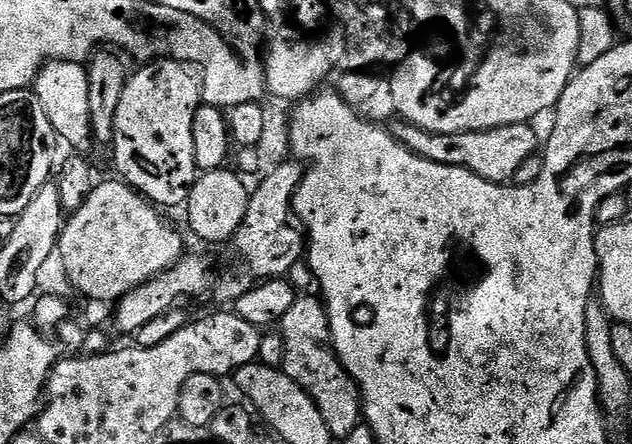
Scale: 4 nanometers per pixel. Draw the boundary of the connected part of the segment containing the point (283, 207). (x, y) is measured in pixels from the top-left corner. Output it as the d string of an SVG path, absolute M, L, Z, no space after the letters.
M287 159L257 189L251 190L248 198L248 210L246 211L246 219L242 223L242 227L238 227L235 237L232 238L231 248L236 248L236 253L240 256L244 263L244 269L253 277L252 281L259 283L269 281L272 278L287 278L291 269L296 264L301 264L302 258L306 253L306 233L298 224L297 218L294 216L294 198L296 189L300 186L306 169L299 160Z

